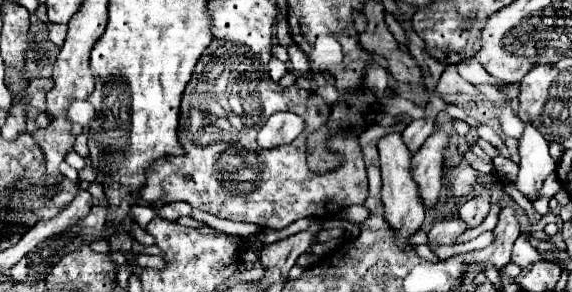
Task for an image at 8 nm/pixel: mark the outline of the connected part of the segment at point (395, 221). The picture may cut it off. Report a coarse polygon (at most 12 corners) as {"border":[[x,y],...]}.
{"border":[[401,132],[377,142],[385,220],[401,242],[425,206]]}

